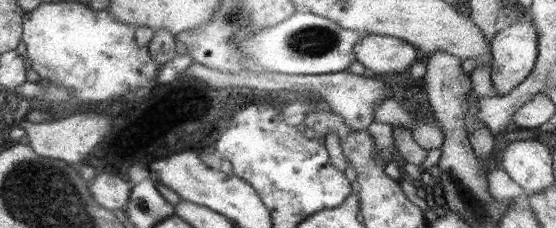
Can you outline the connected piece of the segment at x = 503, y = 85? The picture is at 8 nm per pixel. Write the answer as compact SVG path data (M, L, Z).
M512 19L512 22L497 30L489 44L490 57L492 57L490 81L494 85L494 91L498 96L505 95L512 88L520 84L533 69L537 55L536 30L530 22L520 22L520 19Z

